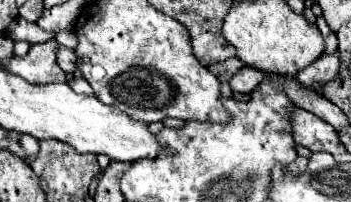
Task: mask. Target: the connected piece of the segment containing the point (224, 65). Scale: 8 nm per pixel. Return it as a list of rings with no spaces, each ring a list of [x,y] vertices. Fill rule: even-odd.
[[[232,57],[228,61],[222,61],[222,63],[216,63],[216,65],[210,65],[208,69],[222,81],[222,83],[228,83],[232,79],[232,75],[242,69],[244,63],[238,59],[238,57]]]

